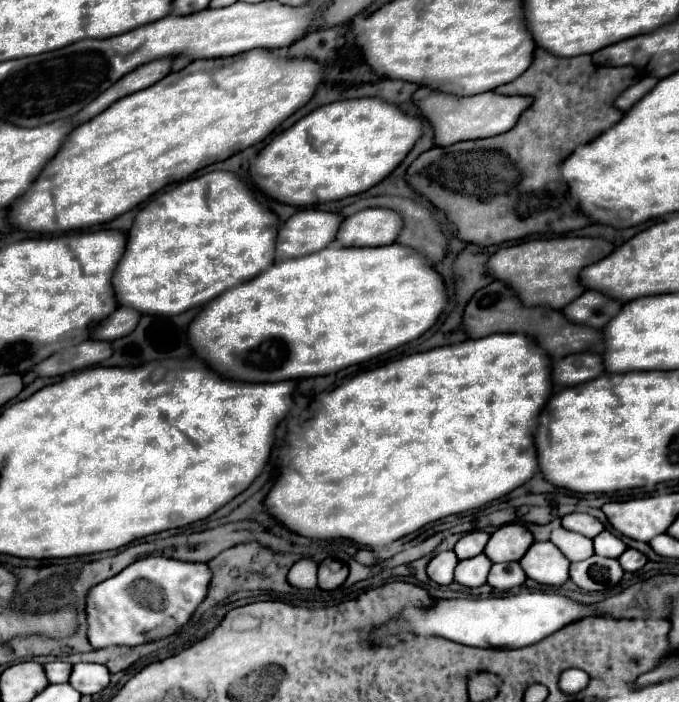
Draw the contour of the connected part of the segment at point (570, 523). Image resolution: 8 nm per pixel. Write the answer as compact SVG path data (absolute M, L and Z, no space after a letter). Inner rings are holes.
M570 513L570 515L564 515L562 517L562 525L566 529L576 531L580 535L586 535L590 539L594 539L598 533L604 531L604 525L596 517L588 515L588 513Z

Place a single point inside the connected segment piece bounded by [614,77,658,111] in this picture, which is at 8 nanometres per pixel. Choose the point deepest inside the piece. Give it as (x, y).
(633, 94)

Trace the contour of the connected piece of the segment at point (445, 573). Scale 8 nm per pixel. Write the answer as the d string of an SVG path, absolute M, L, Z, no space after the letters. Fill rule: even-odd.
M442 551L428 563L428 577L440 585L448 585L454 581L454 571L458 565L458 557L454 551Z

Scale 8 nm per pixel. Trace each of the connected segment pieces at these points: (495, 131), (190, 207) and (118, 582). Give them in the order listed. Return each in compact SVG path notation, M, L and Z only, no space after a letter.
M422 87L414 95L418 107L422 113L430 119L436 131L436 145L454 145L458 141L468 141L468 139L482 139L482 137L494 137L500 133L510 131L524 109L530 107L532 97L524 95L500 95L494 91L480 93L480 95L470 95L470 97L458 97L450 93L436 93L430 87Z
M210 171L196 179L188 179L152 199L138 213L132 229L128 231L126 253L114 273L118 305L164 317L200 307L226 289L264 273L276 259L278 231L278 217L258 201L256 193L236 173Z
M144 557L126 567L122 573L118 573L112 579L106 579L104 583L96 585L88 593L86 601L86 613L88 613L88 639L94 649L104 647L136 647L144 645L152 639L148 639L148 633L166 623L166 619L178 619L178 631L190 621L198 605L206 599L208 587L212 581L212 571L206 563L192 563L192 561L178 561L178 559L166 559L166 557Z

